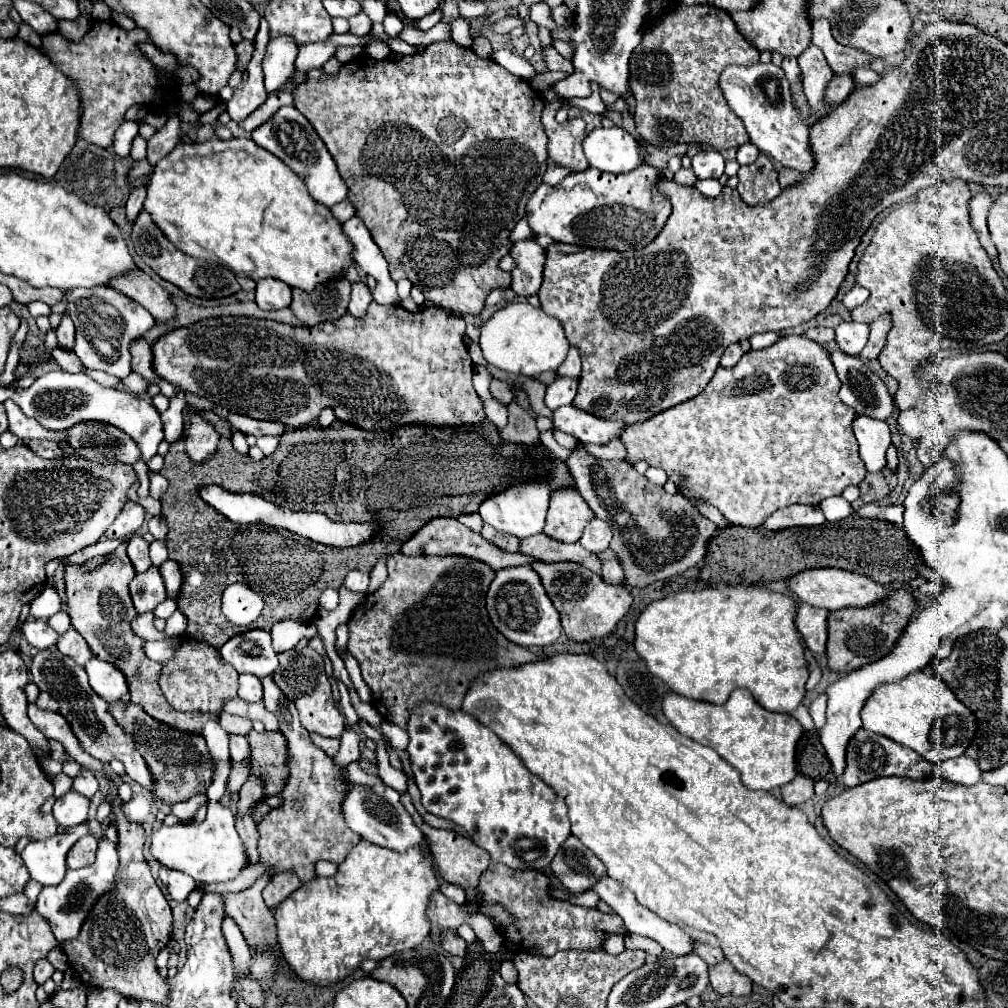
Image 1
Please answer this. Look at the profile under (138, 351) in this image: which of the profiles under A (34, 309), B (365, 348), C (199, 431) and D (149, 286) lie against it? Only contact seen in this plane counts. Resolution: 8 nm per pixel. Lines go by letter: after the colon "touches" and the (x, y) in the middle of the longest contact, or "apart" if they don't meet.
A: apart
B: touches (158, 373)
C: apart
D: apart

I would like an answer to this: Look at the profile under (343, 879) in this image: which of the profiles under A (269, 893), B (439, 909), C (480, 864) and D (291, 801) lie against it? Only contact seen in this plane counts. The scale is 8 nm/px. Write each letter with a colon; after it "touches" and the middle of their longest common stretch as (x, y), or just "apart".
A: touches (288, 895)
B: touches (425, 912)
C: touches (433, 865)
D: touches (350, 851)

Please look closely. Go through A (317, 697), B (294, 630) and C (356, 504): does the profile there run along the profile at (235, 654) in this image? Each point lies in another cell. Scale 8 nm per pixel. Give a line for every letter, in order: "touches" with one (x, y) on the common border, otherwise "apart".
A: touches (278, 664)
B: touches (271, 643)
C: touches (231, 638)

